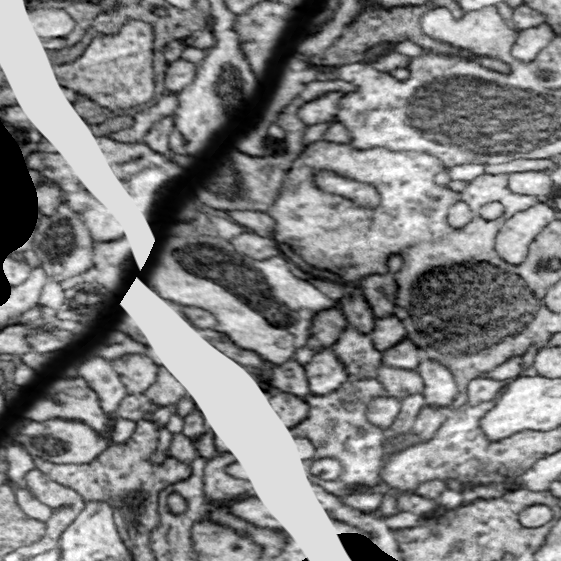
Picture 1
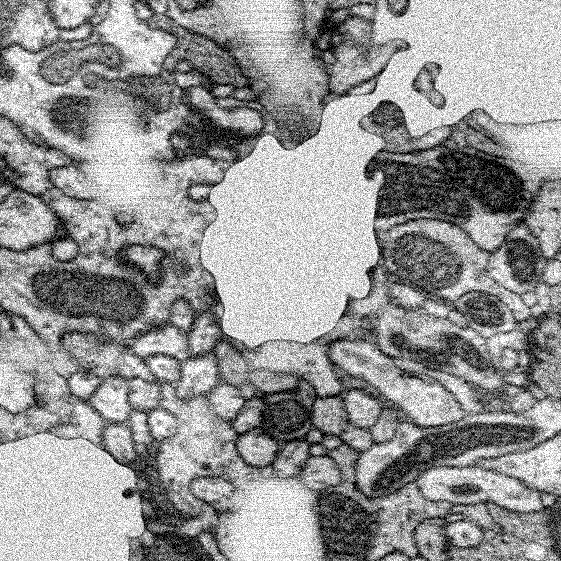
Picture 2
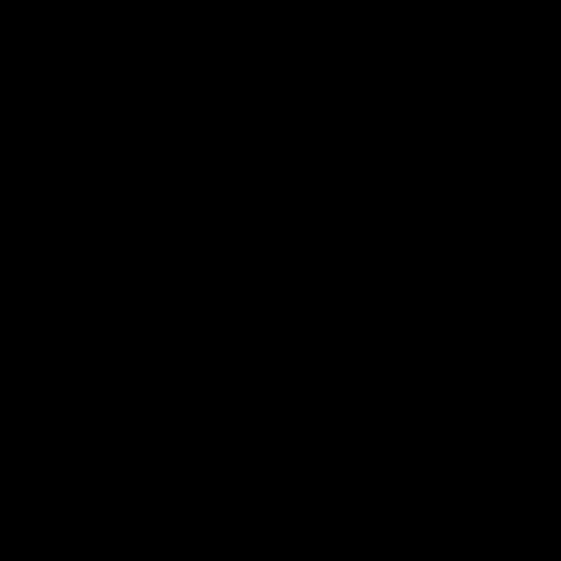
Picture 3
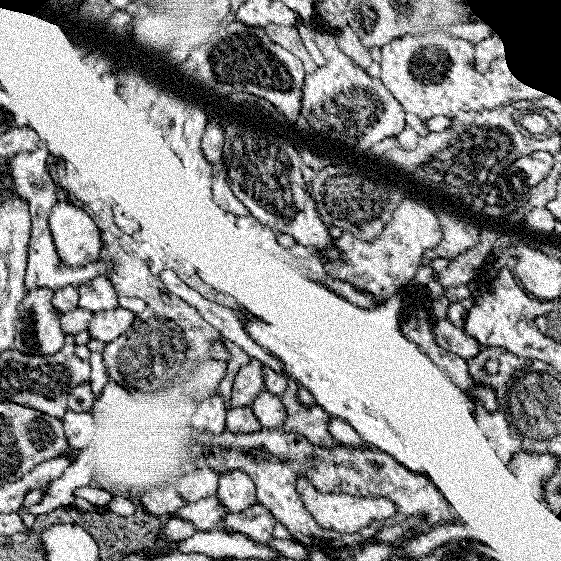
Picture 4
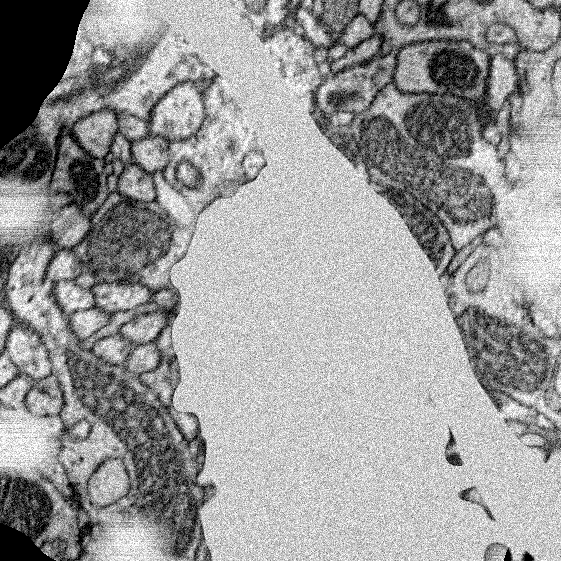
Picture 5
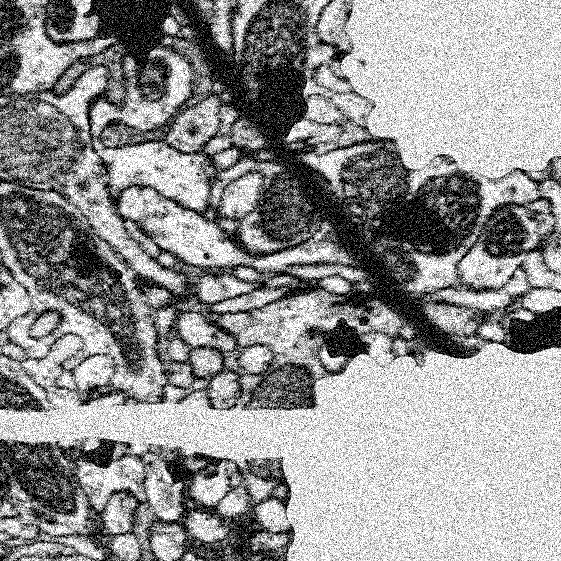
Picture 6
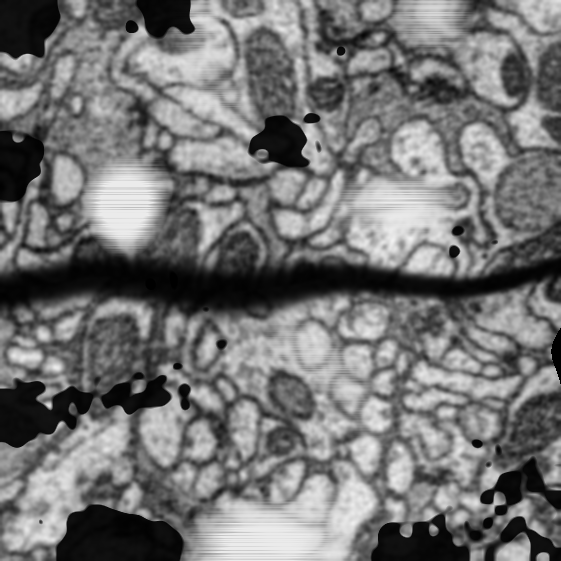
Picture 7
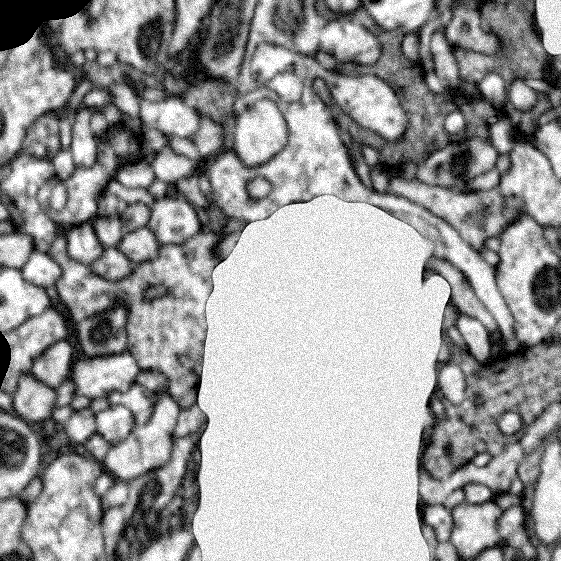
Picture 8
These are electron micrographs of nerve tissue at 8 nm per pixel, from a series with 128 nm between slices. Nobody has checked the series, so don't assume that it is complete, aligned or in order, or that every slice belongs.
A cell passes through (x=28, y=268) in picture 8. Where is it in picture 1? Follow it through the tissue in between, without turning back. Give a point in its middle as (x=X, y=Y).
(x=326, y=373)

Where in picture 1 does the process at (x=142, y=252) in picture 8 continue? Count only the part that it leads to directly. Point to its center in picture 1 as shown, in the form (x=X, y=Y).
(x=359, y=315)

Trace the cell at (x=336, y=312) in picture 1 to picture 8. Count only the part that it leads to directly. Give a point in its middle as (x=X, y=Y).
(x=112, y=265)

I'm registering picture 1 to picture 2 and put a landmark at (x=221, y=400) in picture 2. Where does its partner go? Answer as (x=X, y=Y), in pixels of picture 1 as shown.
(x=331, y=386)

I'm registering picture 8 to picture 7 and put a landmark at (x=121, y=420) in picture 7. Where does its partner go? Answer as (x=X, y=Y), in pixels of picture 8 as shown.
(x=174, y=487)

